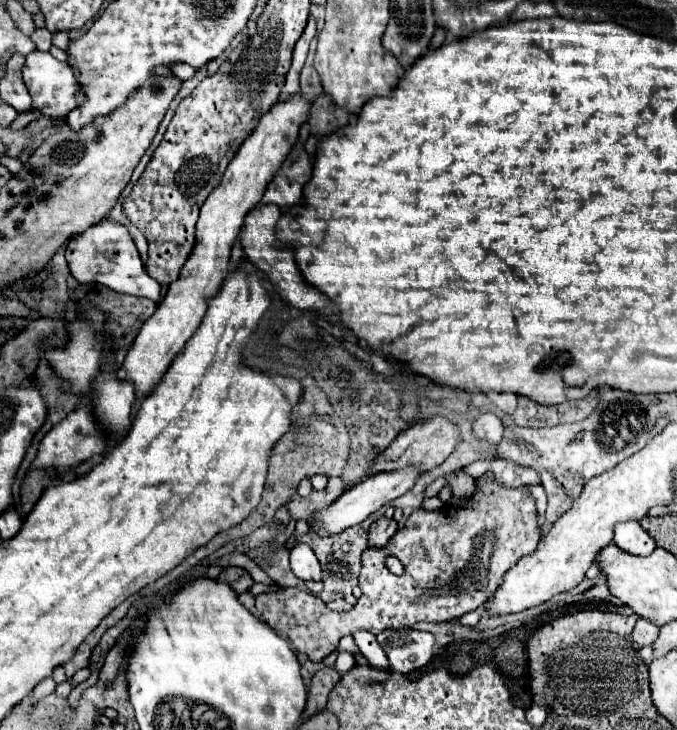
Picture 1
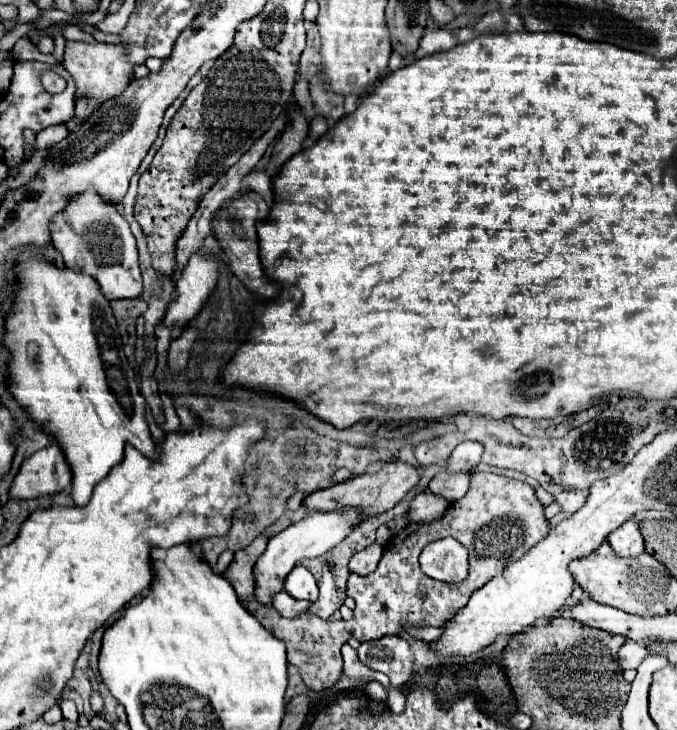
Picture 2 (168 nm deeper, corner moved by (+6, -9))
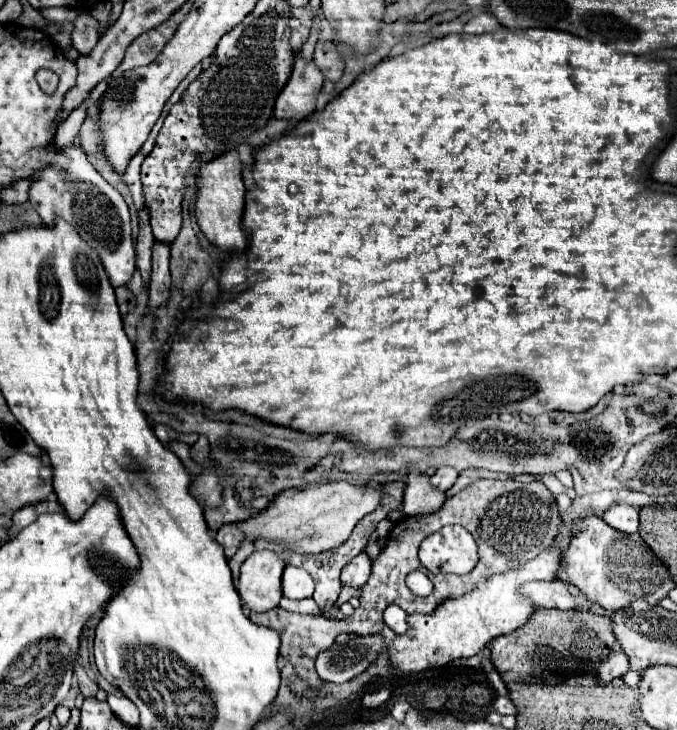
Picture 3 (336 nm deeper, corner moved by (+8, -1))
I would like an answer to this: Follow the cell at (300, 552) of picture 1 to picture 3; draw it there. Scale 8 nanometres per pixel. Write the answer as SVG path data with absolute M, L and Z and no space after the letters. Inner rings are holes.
M288 565L282 573L282 591L288 599L306 599L314 593L314 581L304 569Z

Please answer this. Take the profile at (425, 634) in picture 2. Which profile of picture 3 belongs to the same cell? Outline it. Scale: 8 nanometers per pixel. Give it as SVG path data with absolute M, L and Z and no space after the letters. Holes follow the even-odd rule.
M392 605L392 607L388 607L388 609L384 611L384 623L386 623L394 633L404 633L404 631L408 629L406 617L408 617L408 615L406 615L400 607L396 607L396 605Z

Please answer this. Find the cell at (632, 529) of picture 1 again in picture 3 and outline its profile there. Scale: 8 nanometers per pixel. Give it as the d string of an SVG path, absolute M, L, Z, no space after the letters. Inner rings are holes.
M614 503L602 515L602 519L622 533L636 533L638 531L638 507L628 503Z

